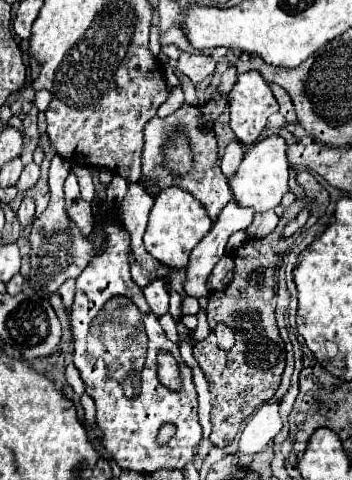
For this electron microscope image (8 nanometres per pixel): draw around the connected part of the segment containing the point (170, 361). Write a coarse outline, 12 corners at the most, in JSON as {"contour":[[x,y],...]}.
{"contour":[[158,352],[158,380],[180,390],[180,366],[170,352]]}

